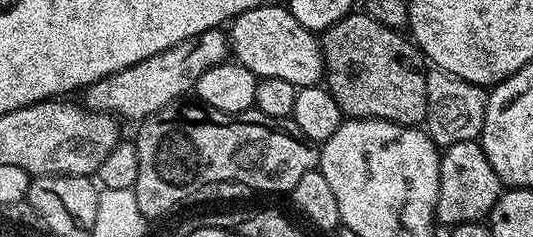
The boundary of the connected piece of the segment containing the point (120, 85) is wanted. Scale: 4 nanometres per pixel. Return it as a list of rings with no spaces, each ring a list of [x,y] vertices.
[[[214,27],[200,35],[189,37],[161,53],[153,53],[153,57],[145,57],[145,61],[137,61],[137,65],[129,65],[101,81],[82,88],[81,103],[89,111],[101,111],[123,121],[142,121],[165,105],[182,100],[186,96],[183,94],[194,88],[201,73],[228,62],[228,59],[228,32]]]

